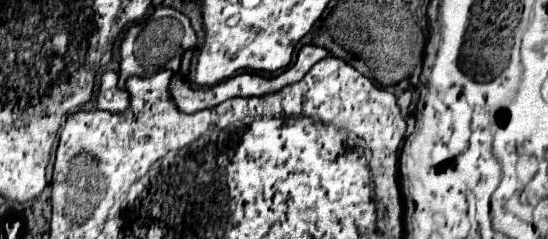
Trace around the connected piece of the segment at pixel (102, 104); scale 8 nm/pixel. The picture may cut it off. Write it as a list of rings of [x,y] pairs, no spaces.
[[[108,71],[102,75],[100,91],[94,97],[96,109],[110,111],[110,113],[124,113],[130,107],[130,93],[118,87],[118,73]]]

